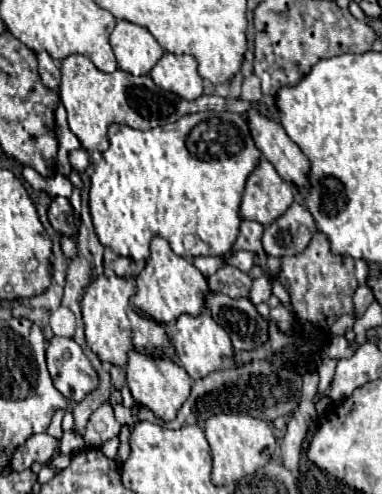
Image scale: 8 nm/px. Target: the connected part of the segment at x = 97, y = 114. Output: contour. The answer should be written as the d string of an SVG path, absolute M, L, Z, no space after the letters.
M81 54L67 56L61 62L59 96L61 96L61 104L67 110L69 128L79 138L81 146L87 152L107 150L107 128L113 122L127 124L135 130L149 130L155 126L177 122L179 118L197 112L195 102L183 100L177 94L159 88L149 76L133 78L123 70L105 74L99 68L95 68L95 64L89 58Z

